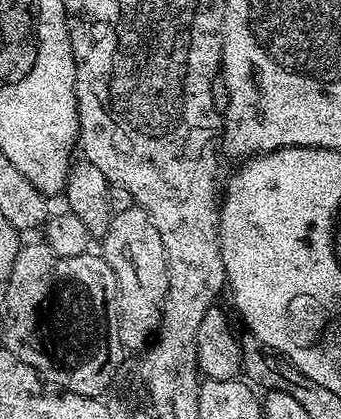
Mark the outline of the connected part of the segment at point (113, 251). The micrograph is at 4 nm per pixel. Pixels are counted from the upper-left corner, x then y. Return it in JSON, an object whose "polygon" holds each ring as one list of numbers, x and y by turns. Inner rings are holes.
{"polygon":[[134,206,113,215,102,244,102,255,110,270,114,270,116,279,120,340,125,349,143,349,155,337,156,329,160,327,160,314,168,289,168,263,162,238,154,222,150,222,150,214]]}

